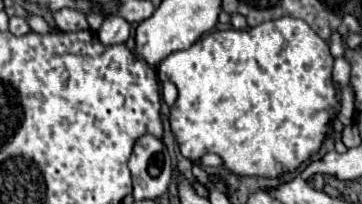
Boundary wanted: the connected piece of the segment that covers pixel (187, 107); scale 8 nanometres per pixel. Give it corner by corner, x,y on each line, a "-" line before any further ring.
290,16
248,30
214,30
188,50
172,52
160,62
158,80
170,80
178,88
178,98
170,106
170,128
182,156
198,160
214,152
222,156
226,170
242,176
276,178
296,170
330,136
330,120
338,112
332,64
328,44
304,20

